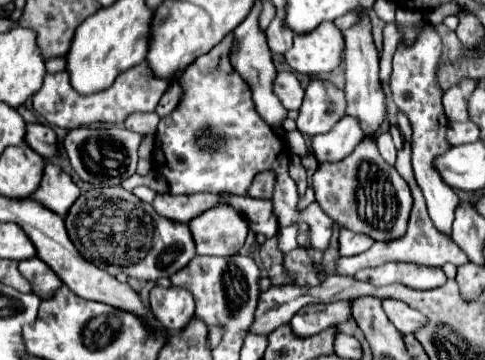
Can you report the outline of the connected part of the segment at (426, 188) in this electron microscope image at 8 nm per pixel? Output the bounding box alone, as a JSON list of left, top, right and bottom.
[391,24,459,236]

